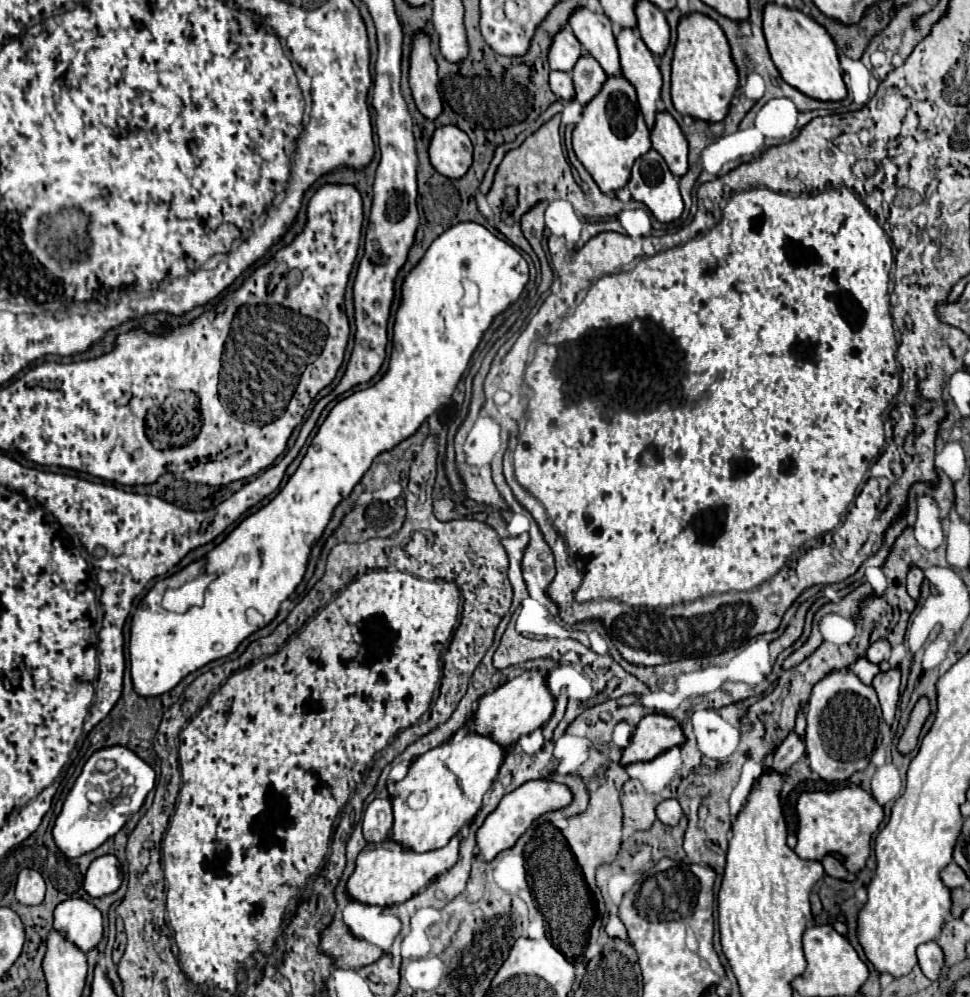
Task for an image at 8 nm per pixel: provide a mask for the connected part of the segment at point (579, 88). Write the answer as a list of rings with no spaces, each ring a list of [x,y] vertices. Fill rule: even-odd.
[[[587,54],[579,58],[571,76],[573,76],[575,92],[577,92],[575,100],[581,106],[587,106],[599,94],[599,88],[603,88],[603,80],[607,80],[607,76],[605,76],[603,68],[597,64],[597,60]]]

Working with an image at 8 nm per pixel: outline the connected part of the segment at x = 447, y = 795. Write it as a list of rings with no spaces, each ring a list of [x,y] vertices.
[[[465,732],[415,758],[407,776],[397,782],[399,798],[393,800],[395,822],[391,838],[415,852],[443,848],[481,808],[481,800],[491,790],[505,752],[507,748],[491,736]]]

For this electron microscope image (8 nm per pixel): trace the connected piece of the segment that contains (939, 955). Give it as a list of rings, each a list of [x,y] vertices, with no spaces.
[[[925,942],[917,948],[917,958],[923,974],[929,980],[937,980],[941,974],[941,968],[945,966],[945,956],[943,950],[937,946],[937,942]]]

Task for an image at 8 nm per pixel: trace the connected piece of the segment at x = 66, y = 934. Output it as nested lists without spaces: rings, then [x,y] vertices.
[[[71,898],[55,908],[55,930],[81,952],[89,952],[103,938],[103,918],[93,904]]]

